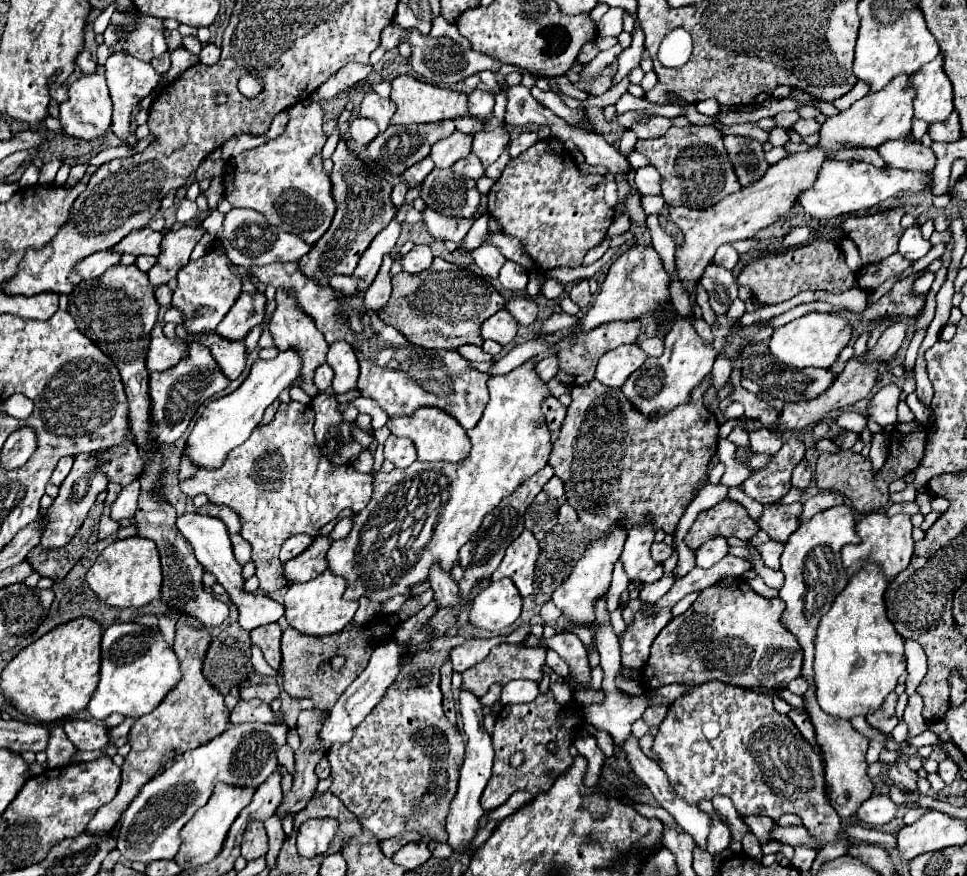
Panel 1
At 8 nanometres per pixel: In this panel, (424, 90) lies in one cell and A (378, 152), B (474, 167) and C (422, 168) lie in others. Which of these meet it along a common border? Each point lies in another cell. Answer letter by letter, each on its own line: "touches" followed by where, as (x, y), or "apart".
A: touches (428, 122)
B: apart
C: apart

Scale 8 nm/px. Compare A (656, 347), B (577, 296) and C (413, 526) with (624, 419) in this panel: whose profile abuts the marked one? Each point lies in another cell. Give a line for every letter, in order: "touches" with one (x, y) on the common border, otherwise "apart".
A: apart
B: apart
C: touches (549, 453)

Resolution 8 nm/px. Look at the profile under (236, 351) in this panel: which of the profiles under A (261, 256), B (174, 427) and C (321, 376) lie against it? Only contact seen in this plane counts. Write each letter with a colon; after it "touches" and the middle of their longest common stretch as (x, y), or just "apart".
A: apart
B: touches (214, 359)
C: apart

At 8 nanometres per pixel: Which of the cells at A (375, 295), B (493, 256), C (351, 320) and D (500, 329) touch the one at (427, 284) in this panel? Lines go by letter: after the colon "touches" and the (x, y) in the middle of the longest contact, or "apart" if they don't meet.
A: touches (389, 295)
B: touches (484, 276)
C: touches (408, 339)
D: touches (487, 319)

